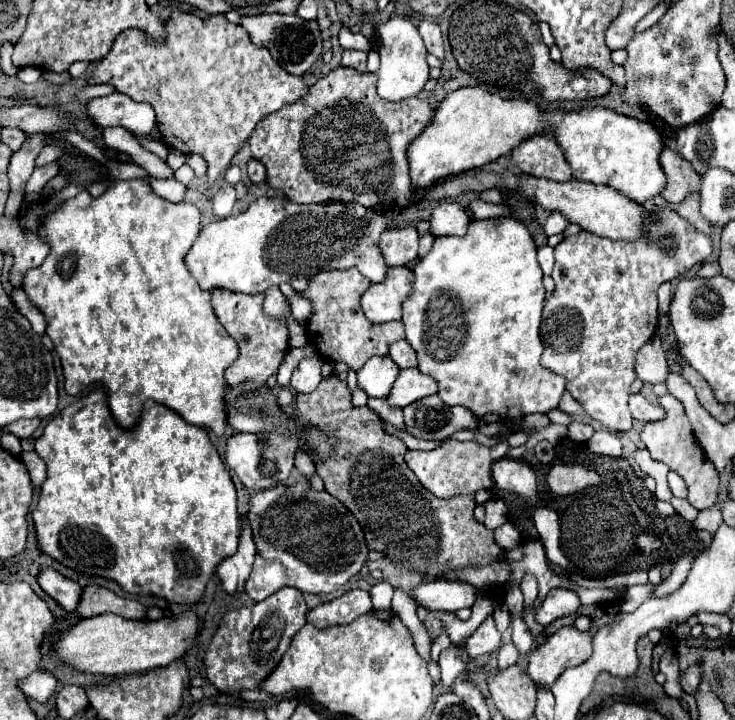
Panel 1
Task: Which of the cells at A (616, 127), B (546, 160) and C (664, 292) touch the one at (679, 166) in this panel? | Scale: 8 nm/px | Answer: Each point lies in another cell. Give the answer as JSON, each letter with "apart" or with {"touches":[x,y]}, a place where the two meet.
{"A":{"touches":[662,170]},"B":"apart","C":"apart"}

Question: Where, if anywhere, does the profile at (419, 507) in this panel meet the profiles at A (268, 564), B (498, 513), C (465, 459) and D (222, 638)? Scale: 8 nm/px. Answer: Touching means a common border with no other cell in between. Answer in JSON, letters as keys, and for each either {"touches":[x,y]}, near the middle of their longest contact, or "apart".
{"A":{"touches":[352,513]},"B":{"touches":[487,527]},"C":{"touches":[424,486]},"D":"apart"}

